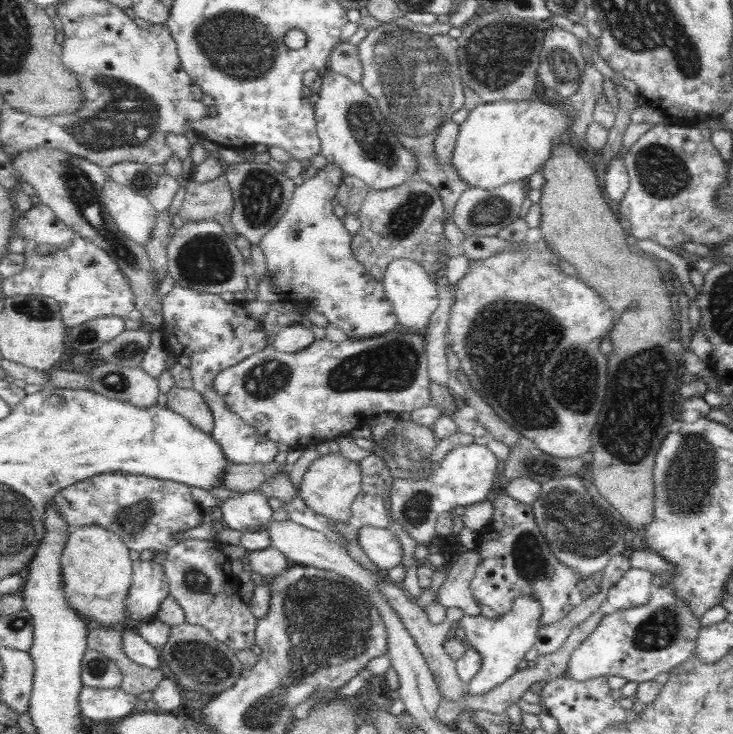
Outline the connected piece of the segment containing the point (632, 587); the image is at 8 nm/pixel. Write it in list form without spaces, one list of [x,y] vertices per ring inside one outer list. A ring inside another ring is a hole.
[[[642,568],[627,569],[621,578],[608,588],[607,602],[615,610],[645,604],[649,600],[650,592],[652,592],[652,575],[652,572]]]

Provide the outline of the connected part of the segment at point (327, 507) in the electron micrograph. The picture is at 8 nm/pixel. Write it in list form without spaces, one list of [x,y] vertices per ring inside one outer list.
[[[327,453],[318,456],[304,473],[300,495],[315,514],[321,514],[330,522],[351,522],[353,517],[352,504],[357,495],[364,490],[364,475],[361,463],[348,460],[343,454]]]

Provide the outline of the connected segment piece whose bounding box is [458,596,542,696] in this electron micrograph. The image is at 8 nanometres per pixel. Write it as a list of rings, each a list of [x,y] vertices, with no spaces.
[[[518,596],[513,599],[511,610],[499,614],[497,619],[463,615],[459,626],[463,628],[463,636],[469,646],[480,656],[480,667],[475,676],[467,682],[466,692],[475,696],[489,692],[494,686],[508,680],[517,671],[519,660],[533,646],[538,628],[538,618],[542,613],[538,599],[534,596]]]

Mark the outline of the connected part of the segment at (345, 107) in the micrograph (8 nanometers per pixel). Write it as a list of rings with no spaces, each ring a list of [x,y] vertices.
[[[327,68],[321,73],[322,85],[320,99],[316,102],[316,117],[318,124],[318,135],[322,140],[322,154],[328,163],[339,165],[345,174],[351,175],[363,180],[371,185],[375,190],[392,189],[401,186],[408,180],[419,178],[418,160],[412,150],[409,150],[393,134],[392,127],[388,123],[388,119],[382,113],[378,100],[365,90],[363,83],[355,82],[352,78],[344,74],[334,72]]]

